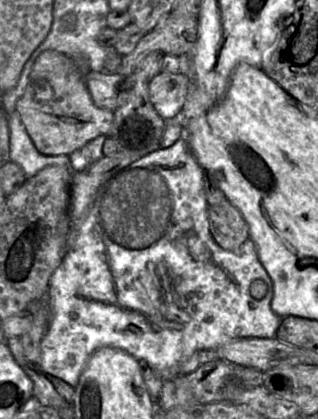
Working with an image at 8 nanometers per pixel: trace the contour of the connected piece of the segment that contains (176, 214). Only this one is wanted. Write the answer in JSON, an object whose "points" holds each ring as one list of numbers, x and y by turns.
{"points":[[179,138,168,148,156,149,110,175,98,189,83,223,77,229,70,229,68,245,63,261,50,278,46,293,50,304,51,320,41,341,40,367,47,374,65,381,72,387,78,384,90,356,102,347,119,348,139,361,146,361,161,374,165,381,180,376,178,365,199,350,216,349,241,338,276,337,282,318,272,311,274,286,260,261,255,243,249,238,234,251,225,250,216,243,210,231,204,171,184,138]]}

